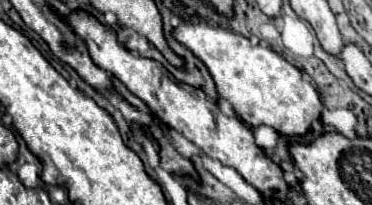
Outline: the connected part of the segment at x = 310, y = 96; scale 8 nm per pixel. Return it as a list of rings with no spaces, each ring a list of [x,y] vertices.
[[[186,20],[184,26],[174,30],[174,38],[206,64],[220,96],[234,106],[244,122],[250,122],[252,126],[272,126],[278,134],[294,138],[306,136],[312,130],[312,122],[322,120],[324,106],[312,82],[304,80],[302,72],[274,50],[250,46],[248,38],[212,26],[206,20]]]

